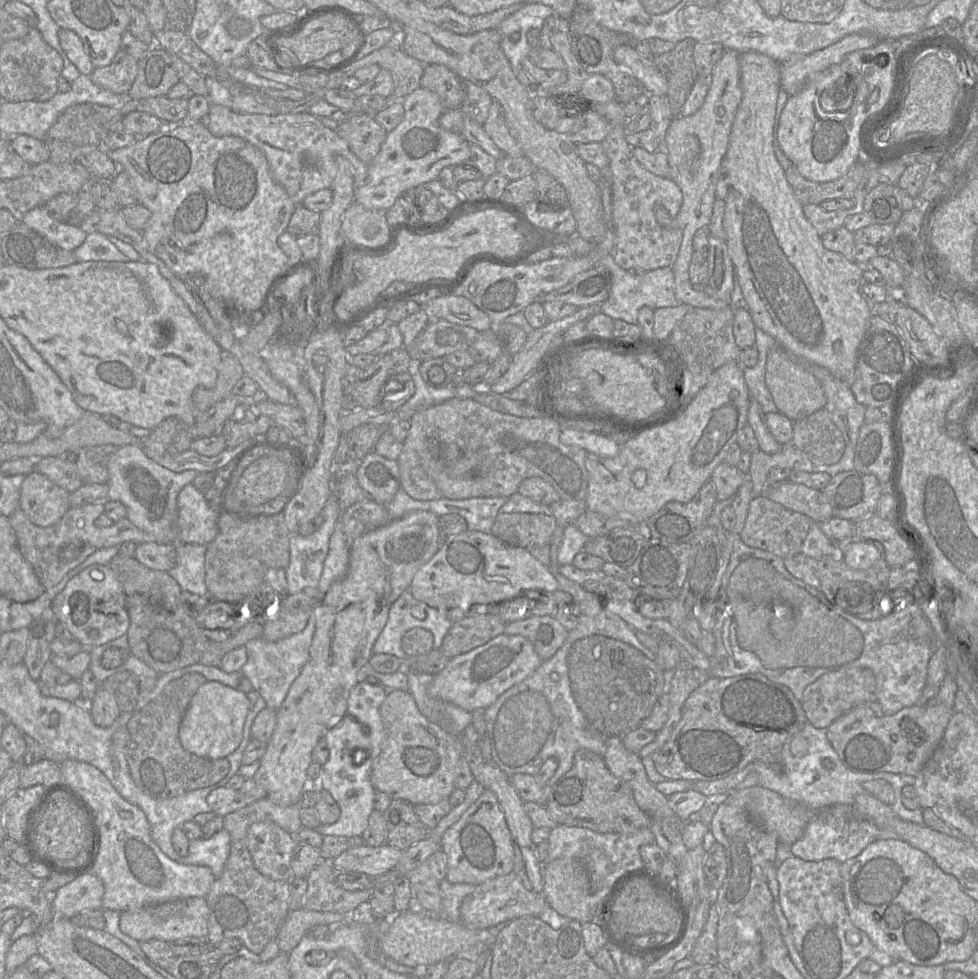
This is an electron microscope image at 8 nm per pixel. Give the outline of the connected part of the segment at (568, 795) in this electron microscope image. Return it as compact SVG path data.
M578 749L570 770L553 786L547 787L545 808L557 825L621 834L634 833L650 826L651 819L637 806L630 786L609 771L602 756L588 749Z

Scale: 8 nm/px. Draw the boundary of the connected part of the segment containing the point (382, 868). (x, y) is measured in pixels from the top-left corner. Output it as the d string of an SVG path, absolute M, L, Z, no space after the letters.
M366 844L351 847L331 861L333 868L360 872L377 877L394 869L403 851L387 844L373 847Z

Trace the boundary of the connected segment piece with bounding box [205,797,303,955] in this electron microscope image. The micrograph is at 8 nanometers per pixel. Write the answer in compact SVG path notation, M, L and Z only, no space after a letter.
M268 797L229 813L223 817L224 828L230 835L230 853L220 877L215 878L206 895L209 908L208 935L212 947L230 938L239 939L251 952L259 955L274 940L290 912L290 881L272 880L254 866L247 848L247 831L256 822L271 821L290 834L303 827L299 817L299 804L281 806Z

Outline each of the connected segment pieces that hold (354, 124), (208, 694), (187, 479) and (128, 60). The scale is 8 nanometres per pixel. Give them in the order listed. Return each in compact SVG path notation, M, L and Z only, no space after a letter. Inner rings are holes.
M364 113L350 114L348 119L340 122L335 132L348 143L351 151L367 165L378 155L388 134L383 126L375 120L374 115Z
M217 681L201 685L186 709L179 726L179 740L183 748L201 758L226 758L241 743L247 714L251 708L247 694Z
M135 445L117 447L106 460L108 471L108 499L121 502L126 509L126 517L139 529L150 534L154 542L161 544L188 544L180 542L177 524L179 492L191 484L198 472L193 469L173 472L148 458Z
M120 49L110 65L94 68L91 80L114 94L128 94L138 73L138 61Z

